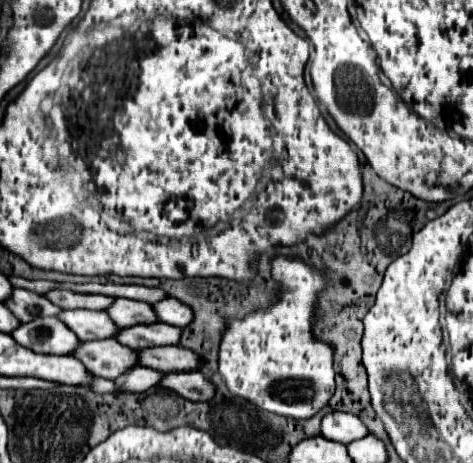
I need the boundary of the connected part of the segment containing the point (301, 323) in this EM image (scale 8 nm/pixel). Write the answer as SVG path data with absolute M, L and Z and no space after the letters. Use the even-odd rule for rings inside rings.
M274 260L274 278L282 284L278 304L268 310L252 312L242 322L232 320L230 328L224 332L220 342L220 374L228 386L228 390L236 396L242 396L256 404L262 410L288 416L294 420L308 420L318 414L328 400L332 398L334 384L334 368L332 368L332 346L316 340L310 330L310 320L316 312L316 294L324 288L322 274L316 268L306 266L302 260Z

